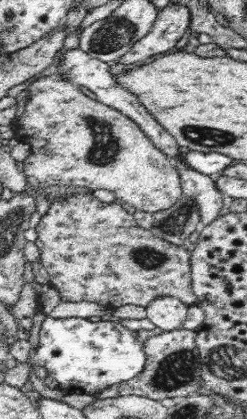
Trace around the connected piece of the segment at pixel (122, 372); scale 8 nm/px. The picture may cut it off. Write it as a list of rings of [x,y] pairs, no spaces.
[[[47,315],[42,322],[39,345],[35,348],[34,358],[37,366],[43,366],[48,376],[58,382],[61,392],[67,395],[76,393],[95,395],[108,386],[133,379],[142,372],[147,359],[142,343],[134,336],[133,328],[126,322],[103,319],[93,322],[83,318],[52,318],[51,315]]]

